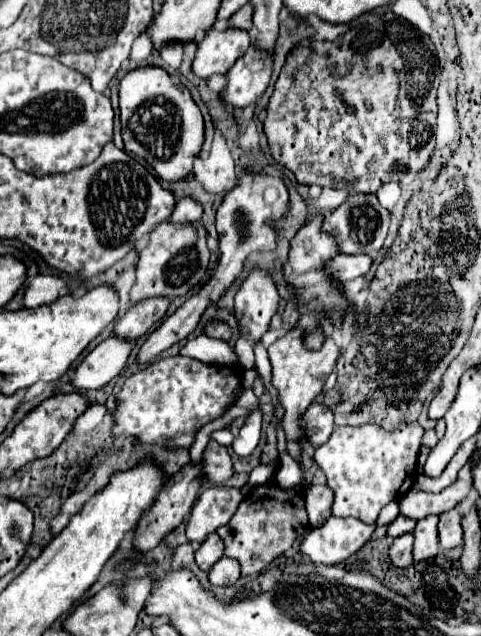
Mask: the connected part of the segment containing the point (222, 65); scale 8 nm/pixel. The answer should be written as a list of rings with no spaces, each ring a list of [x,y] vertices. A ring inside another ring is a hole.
[[[209,29],[205,37],[199,41],[199,49],[193,61],[195,75],[207,79],[213,73],[227,73],[233,67],[233,63],[247,51],[249,45],[251,39],[245,29]]]

